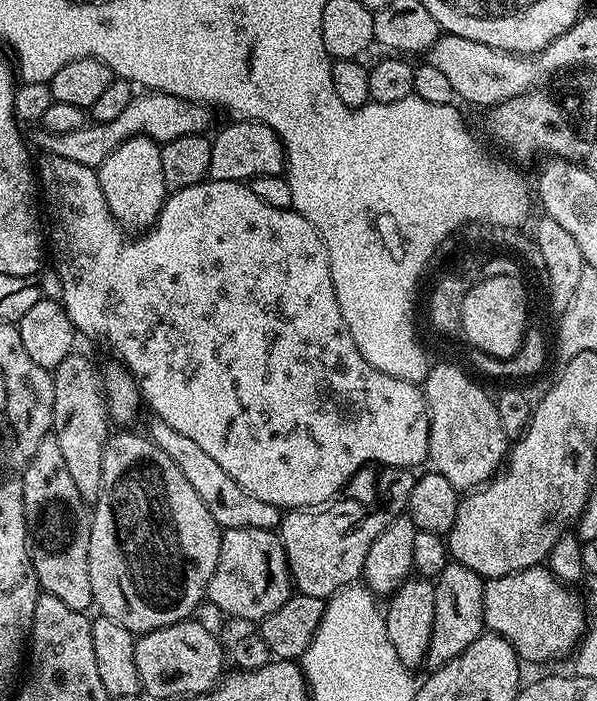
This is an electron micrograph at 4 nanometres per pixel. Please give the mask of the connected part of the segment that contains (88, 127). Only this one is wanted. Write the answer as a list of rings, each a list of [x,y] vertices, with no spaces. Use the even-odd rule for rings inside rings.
[[[148,90],[143,94],[133,95],[130,106],[126,106],[126,110],[122,110],[122,114],[118,114],[118,118],[110,118],[110,122],[87,122],[78,131],[60,135],[42,130],[38,132],[38,142],[45,153],[62,156],[74,160],[74,162],[82,162],[82,166],[87,168],[99,169],[100,164],[106,162],[106,158],[110,158],[110,154],[114,154],[114,150],[118,150],[118,146],[129,140],[131,136],[146,135],[151,136],[157,142],[167,142],[174,138],[203,133],[204,127],[208,124],[208,112],[210,112],[209,105],[199,104],[196,100],[187,100],[178,98],[174,94]]]

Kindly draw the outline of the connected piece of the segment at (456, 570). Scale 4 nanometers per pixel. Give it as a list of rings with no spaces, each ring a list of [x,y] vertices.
[[[450,562],[435,577],[436,597],[434,598],[434,626],[432,641],[428,647],[427,663],[439,666],[450,662],[470,642],[474,642],[485,631],[484,622],[484,580],[466,565]]]

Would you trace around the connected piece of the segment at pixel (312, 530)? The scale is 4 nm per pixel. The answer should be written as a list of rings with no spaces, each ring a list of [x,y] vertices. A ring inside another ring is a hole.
[[[306,508],[285,511],[280,518],[278,535],[288,559],[288,570],[292,574],[295,591],[301,596],[323,599],[333,596],[337,590],[346,587],[347,584],[359,581],[364,570],[366,554],[370,554],[370,546],[374,538],[378,538],[376,530],[378,526],[360,526],[358,530],[356,528],[352,530],[352,526],[350,530],[340,530],[340,526],[320,526],[320,514],[306,514]]]

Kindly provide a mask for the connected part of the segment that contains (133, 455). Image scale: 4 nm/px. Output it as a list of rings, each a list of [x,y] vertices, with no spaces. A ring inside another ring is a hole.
[[[113,431],[104,444],[102,462],[104,463],[102,466],[102,486],[100,487],[100,497],[94,502],[92,529],[90,530],[90,554],[88,555],[92,599],[95,607],[97,609],[100,607],[98,609],[99,615],[126,626],[126,630],[130,630],[134,634],[143,634],[179,620],[189,619],[195,613],[192,611],[199,606],[200,600],[202,604],[205,599],[208,583],[218,566],[218,550],[220,549],[220,537],[222,535],[220,525],[214,522],[210,510],[206,510],[206,506],[202,502],[202,498],[198,498],[194,486],[190,486],[190,482],[186,482],[182,470],[178,470],[178,466],[174,466],[171,458],[156,444],[152,443],[147,435],[139,436],[136,432]]]

